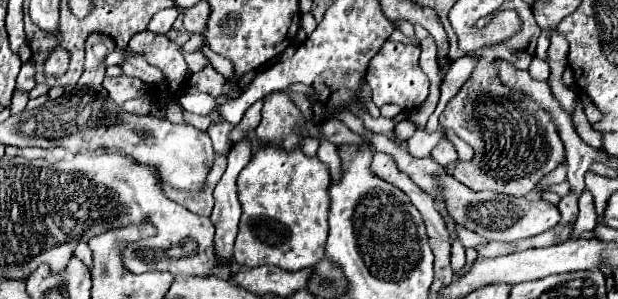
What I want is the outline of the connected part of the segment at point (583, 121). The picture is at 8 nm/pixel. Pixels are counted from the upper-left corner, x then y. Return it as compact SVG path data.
M577 98L575 103L573 123L575 125L576 132L585 143L593 146L594 148L602 148L601 133L595 131L588 122L587 117L583 111L580 98Z

